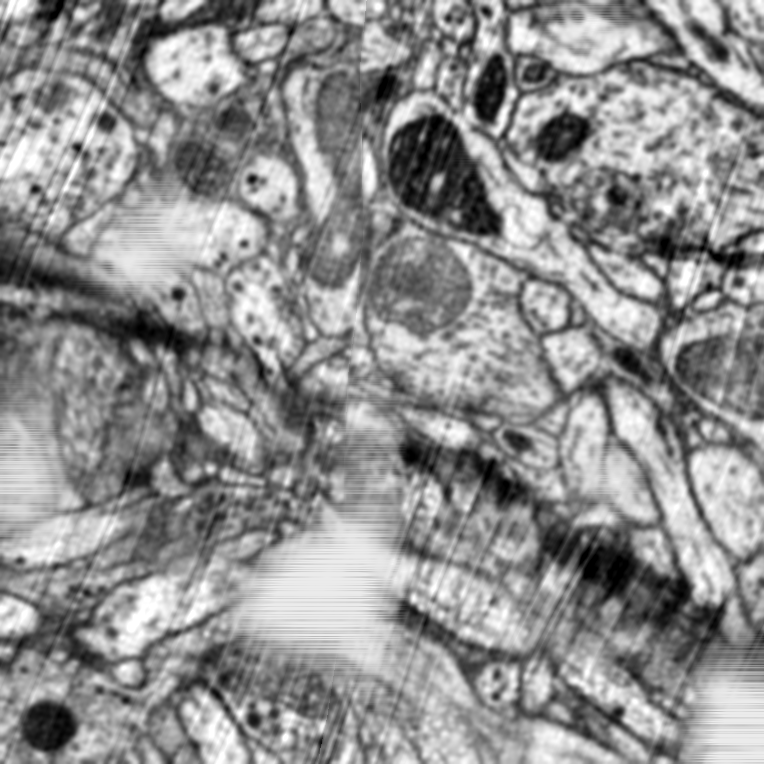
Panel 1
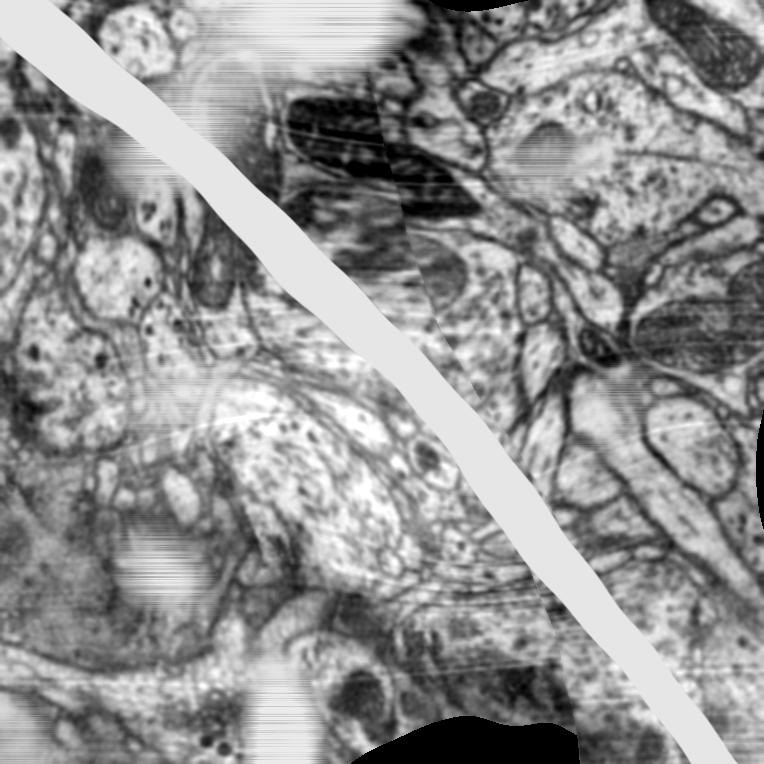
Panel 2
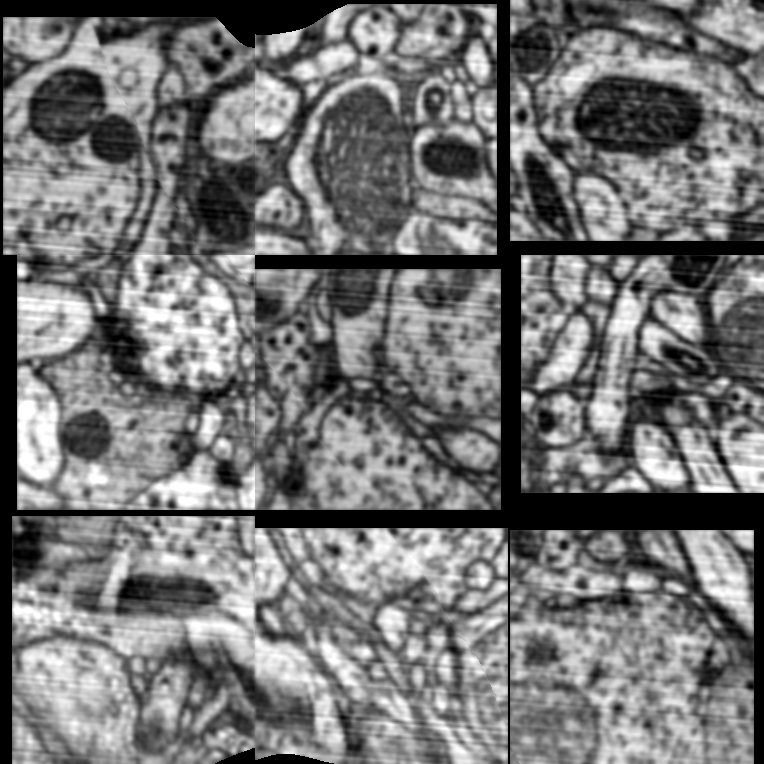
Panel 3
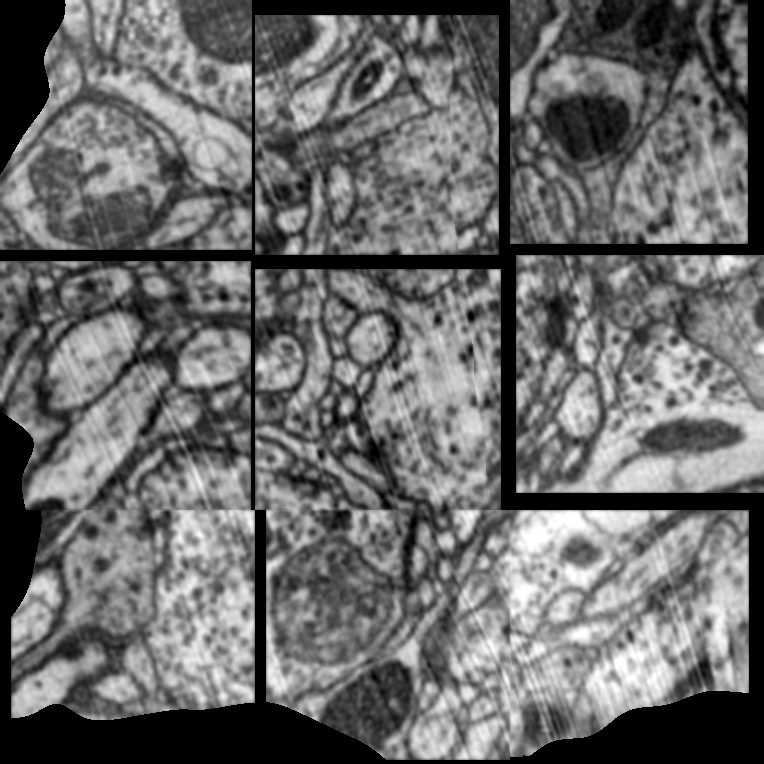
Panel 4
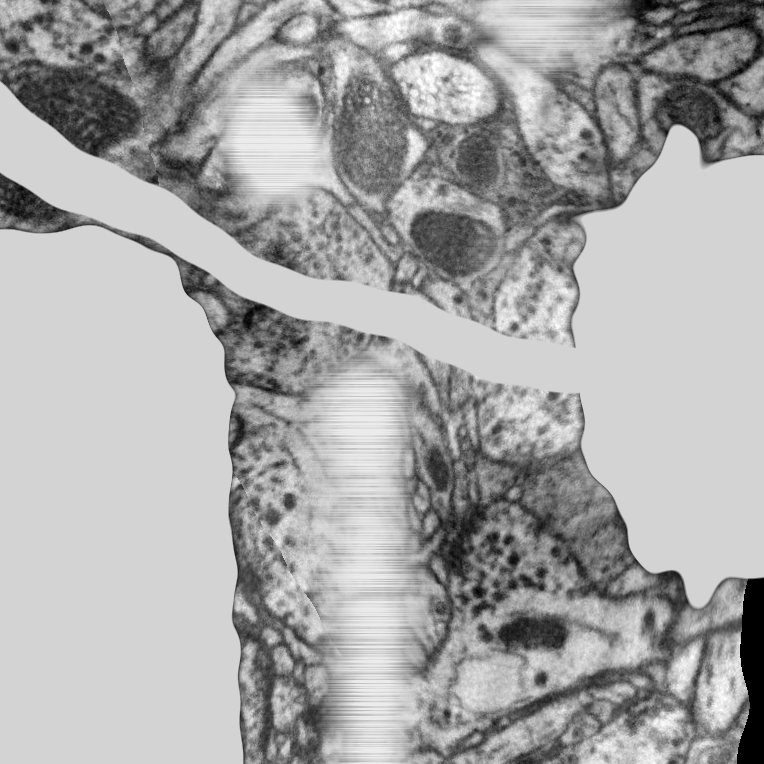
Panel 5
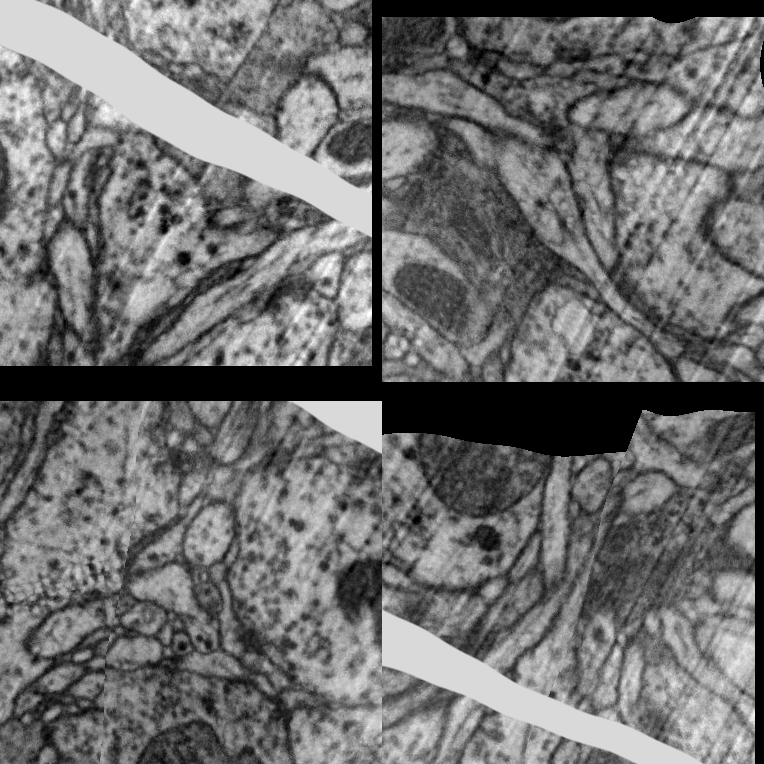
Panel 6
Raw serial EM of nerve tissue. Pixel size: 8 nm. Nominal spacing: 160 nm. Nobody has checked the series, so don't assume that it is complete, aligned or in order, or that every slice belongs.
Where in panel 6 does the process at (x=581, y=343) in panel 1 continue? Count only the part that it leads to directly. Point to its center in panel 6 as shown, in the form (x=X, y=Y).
(x=338, y=575)

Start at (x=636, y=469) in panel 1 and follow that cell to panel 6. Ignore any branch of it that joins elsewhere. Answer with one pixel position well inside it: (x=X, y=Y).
(x=64, y=630)

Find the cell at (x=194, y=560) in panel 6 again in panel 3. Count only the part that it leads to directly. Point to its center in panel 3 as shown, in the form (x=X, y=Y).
(x=475, y=452)

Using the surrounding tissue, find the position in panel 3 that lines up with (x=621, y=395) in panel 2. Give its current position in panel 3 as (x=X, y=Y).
(x=681, y=386)

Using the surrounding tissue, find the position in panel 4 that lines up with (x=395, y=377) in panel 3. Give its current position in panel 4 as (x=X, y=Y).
(x=464, y=229)

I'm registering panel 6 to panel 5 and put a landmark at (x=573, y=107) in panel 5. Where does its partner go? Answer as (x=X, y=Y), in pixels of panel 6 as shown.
(x=540, y=157)

